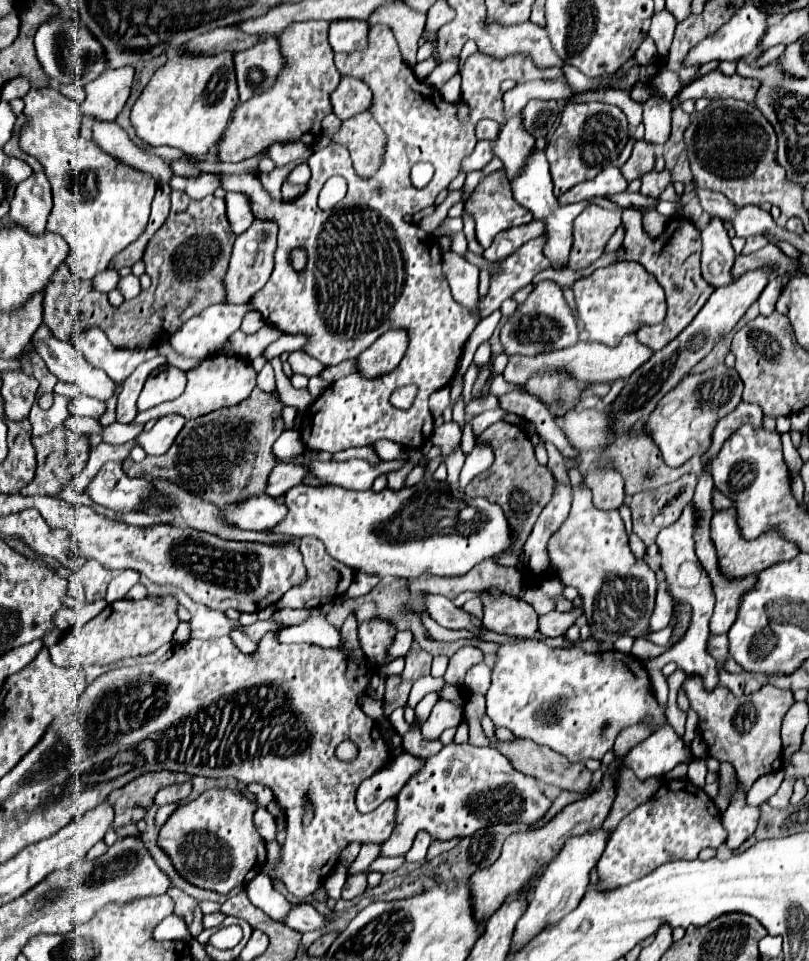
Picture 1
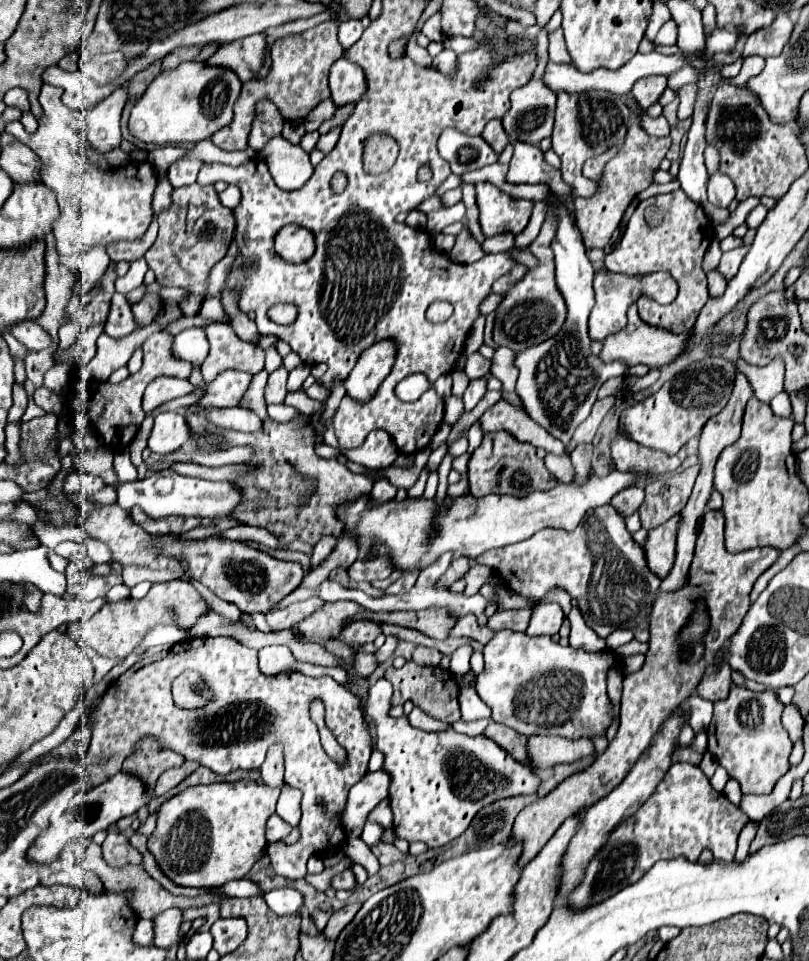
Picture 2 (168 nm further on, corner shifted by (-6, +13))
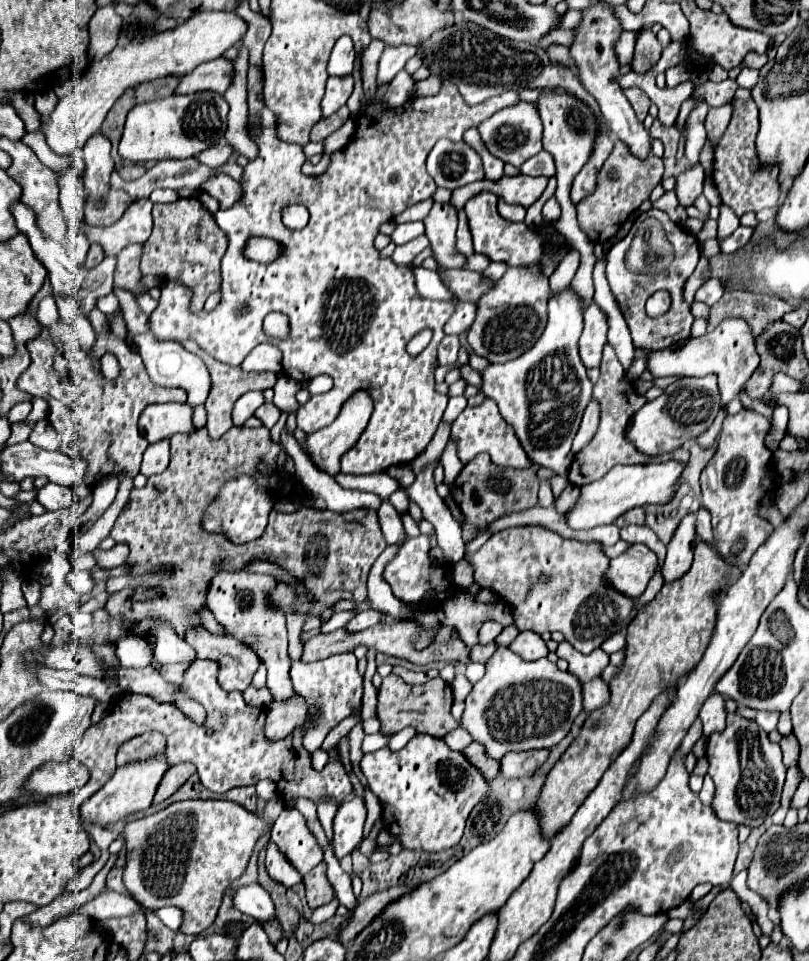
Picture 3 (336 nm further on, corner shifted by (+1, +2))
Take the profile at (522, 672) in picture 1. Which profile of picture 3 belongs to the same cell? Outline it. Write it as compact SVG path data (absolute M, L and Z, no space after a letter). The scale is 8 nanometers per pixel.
M499 646L487 662L485 676L473 684L473 690L465 698L465 712L461 716L461 728L471 734L471 738L485 746L485 754L501 760L507 752L527 752L539 748L553 748L571 730L573 720L583 710L581 682L569 672L561 672L553 662L541 658L537 662L525 662L521 656L509 652L509 648Z

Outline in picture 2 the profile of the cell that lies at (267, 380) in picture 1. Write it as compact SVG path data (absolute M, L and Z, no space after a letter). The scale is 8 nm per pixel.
M280 365L276 371L268 375L266 385L266 403L282 403L286 397L286 381L288 381L288 369Z

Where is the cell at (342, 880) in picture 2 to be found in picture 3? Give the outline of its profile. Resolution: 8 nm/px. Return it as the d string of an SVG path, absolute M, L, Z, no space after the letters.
M322 861L317 868L313 868L309 874L303 876L309 908L319 908L319 906L327 904L329 900L333 900L333 896L335 896L326 876L326 868L325 862Z

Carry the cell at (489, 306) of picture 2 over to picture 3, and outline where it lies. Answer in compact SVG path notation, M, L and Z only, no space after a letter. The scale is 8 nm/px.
M457 302L453 316L447 320L445 324L445 334L461 334L469 328L469 324L473 324L473 316L475 316L475 306L473 304L465 304L465 302Z

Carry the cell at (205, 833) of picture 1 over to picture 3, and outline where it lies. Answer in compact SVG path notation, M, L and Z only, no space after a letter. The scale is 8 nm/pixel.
M279 796L267 802L263 818L259 814L245 812L245 808L227 800L183 800L167 806L165 810L153 816L127 822L121 832L121 838L125 840L127 848L123 884L147 910L155 912L163 906L177 906L179 910L183 910L183 924L179 930L183 934L197 936L213 924L221 906L223 890L245 872L255 842L263 832L269 830L269 824L275 822L281 810L283 802Z

